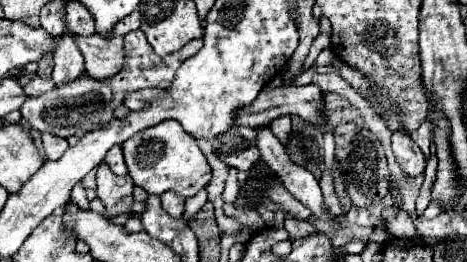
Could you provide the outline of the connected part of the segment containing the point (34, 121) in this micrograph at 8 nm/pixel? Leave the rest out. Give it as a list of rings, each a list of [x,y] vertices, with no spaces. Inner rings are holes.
[[[134,30],[134,32],[126,34],[124,48],[126,48],[126,62],[124,62],[122,72],[118,72],[116,76],[112,76],[108,80],[96,80],[84,72],[84,76],[80,76],[78,80],[74,80],[62,88],[54,88],[38,98],[28,98],[20,108],[22,118],[30,124],[30,128],[34,128],[38,132],[50,132],[60,138],[68,138],[68,136],[82,138],[86,132],[110,122],[112,112],[122,104],[122,100],[128,92],[142,90],[142,88],[168,88],[170,82],[174,80],[174,74],[180,68],[180,64],[186,58],[194,56],[202,48],[202,40],[200,38],[190,40],[182,50],[160,58],[150,48],[144,32]]]

